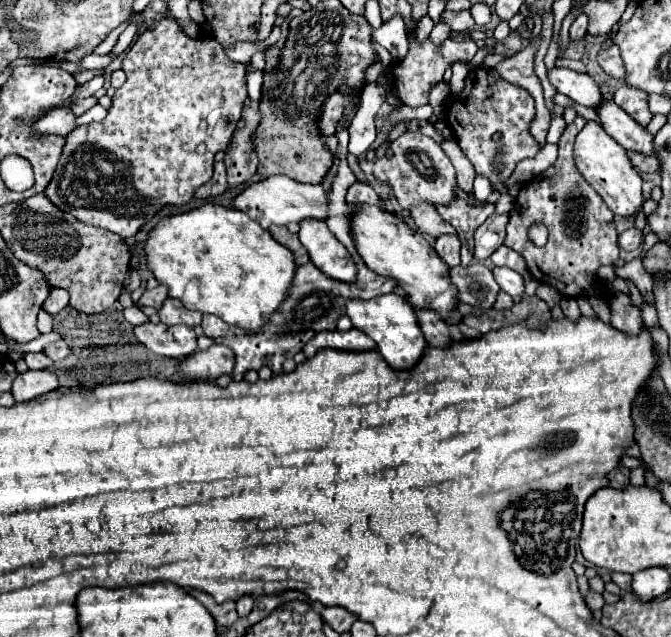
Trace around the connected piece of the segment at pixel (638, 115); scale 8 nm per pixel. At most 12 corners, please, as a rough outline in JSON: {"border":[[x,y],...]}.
{"border":[[630,85],[614,93],[618,103],[642,127],[652,119],[648,95]]}

